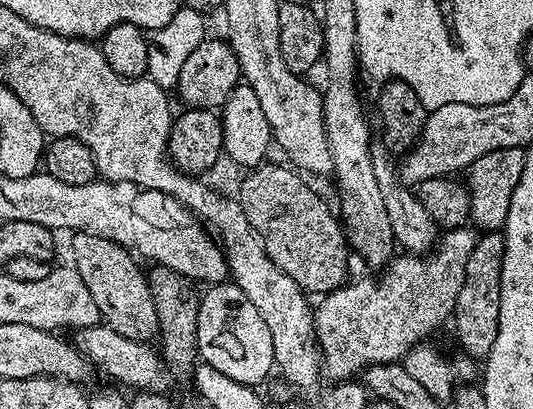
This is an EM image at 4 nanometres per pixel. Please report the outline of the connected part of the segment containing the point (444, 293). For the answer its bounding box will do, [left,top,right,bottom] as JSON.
[313,226,475,382]

